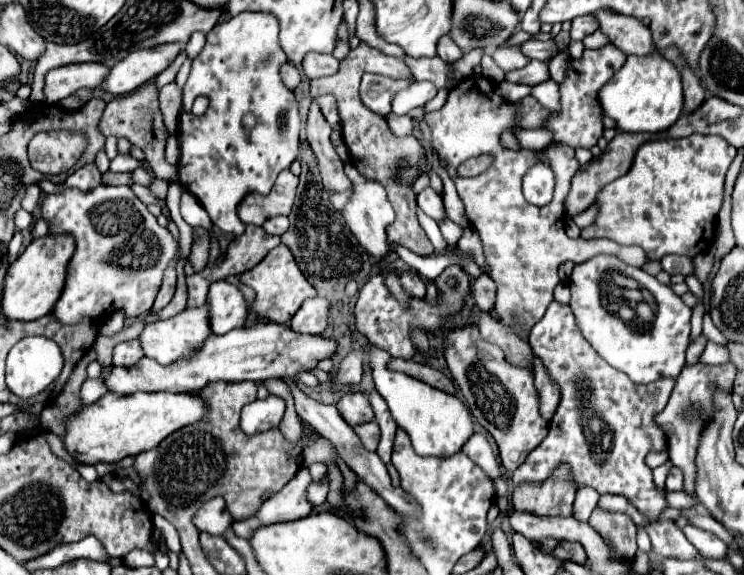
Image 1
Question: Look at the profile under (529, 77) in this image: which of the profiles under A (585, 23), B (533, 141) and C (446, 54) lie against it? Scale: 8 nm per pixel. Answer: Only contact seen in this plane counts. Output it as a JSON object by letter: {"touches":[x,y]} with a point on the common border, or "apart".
{"A":"apart","B":"apart","C":"apart"}

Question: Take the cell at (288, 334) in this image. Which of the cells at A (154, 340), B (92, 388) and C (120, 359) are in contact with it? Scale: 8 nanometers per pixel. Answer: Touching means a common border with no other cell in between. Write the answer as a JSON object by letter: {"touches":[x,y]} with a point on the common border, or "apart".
{"A":{"touches":[179,358]},"B":{"touches":[105,380]},"C":{"touches":[129,366]}}

